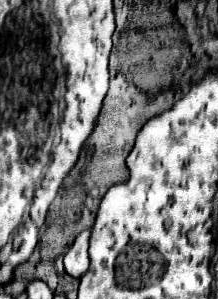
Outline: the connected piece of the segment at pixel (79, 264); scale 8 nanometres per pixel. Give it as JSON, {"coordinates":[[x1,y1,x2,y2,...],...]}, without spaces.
{"coordinates":[[90,230,80,232,72,248,64,256,64,268,74,278,80,278,88,270,88,238,90,238]]}

